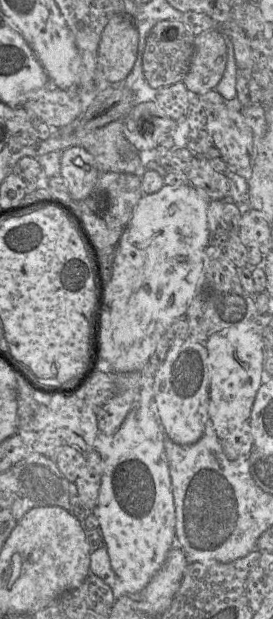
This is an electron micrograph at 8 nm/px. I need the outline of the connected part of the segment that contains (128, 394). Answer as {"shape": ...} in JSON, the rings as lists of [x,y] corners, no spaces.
{"shape":[[[143,372],[115,373],[115,385],[115,396],[96,408],[99,431],[106,435],[113,435],[136,405],[143,386]]]}

